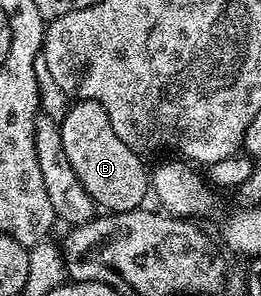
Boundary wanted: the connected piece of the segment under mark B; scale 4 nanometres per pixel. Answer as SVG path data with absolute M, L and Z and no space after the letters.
M90 99L74 102L70 106L61 129L61 148L75 169L79 181L91 193L98 208L109 213L136 211L151 195L151 175L141 164L142 156L132 151L111 129L111 121L103 109Z

